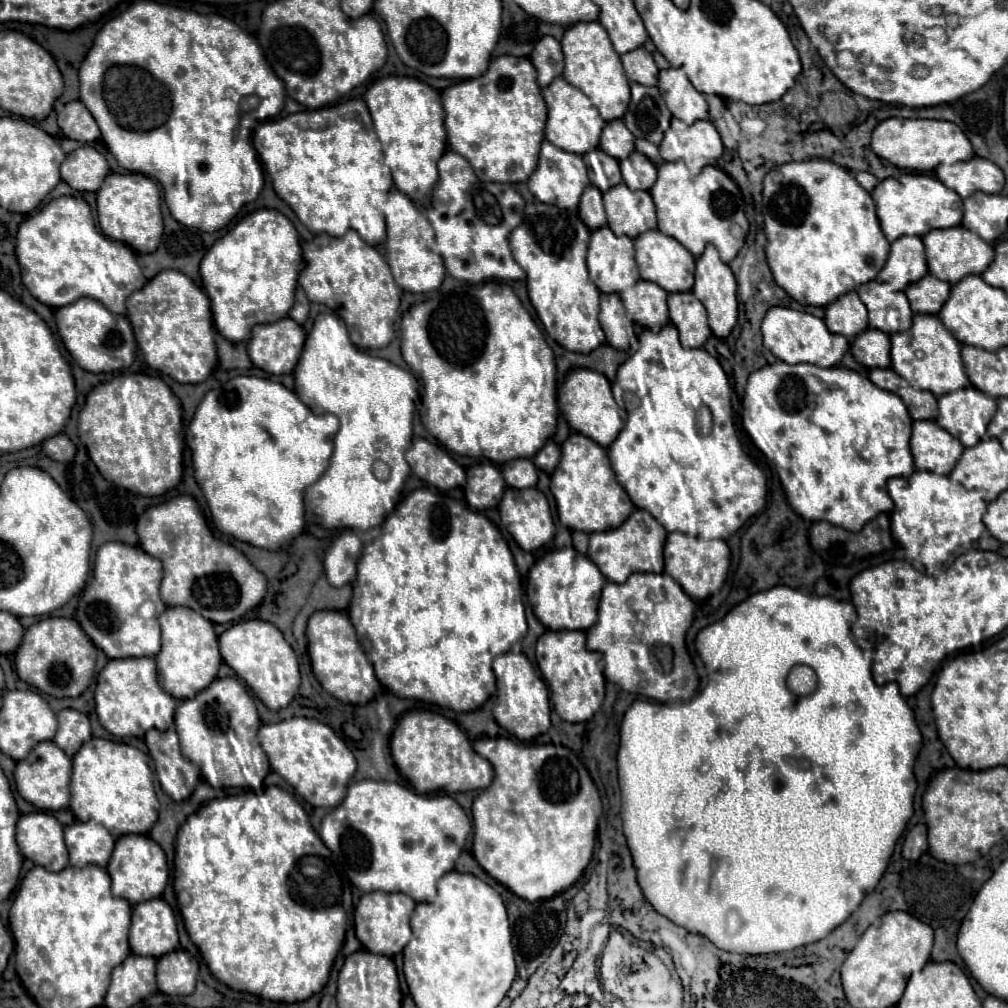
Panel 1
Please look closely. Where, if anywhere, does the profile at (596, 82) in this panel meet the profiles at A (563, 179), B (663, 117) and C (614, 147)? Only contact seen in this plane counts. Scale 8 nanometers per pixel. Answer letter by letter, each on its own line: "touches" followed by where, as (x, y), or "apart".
A: apart
B: touches (629, 99)
C: touches (613, 119)

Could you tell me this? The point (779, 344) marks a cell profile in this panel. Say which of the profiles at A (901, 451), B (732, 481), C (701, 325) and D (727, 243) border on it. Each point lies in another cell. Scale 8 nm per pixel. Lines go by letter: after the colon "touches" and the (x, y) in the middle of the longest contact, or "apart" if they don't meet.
A: touches (807, 362)
B: apart
C: apart
D: apart

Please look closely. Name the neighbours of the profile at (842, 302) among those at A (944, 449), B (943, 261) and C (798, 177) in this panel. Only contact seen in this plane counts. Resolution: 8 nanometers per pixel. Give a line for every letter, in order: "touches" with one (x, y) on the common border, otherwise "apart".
A: apart
B: apart
C: touches (839, 296)

